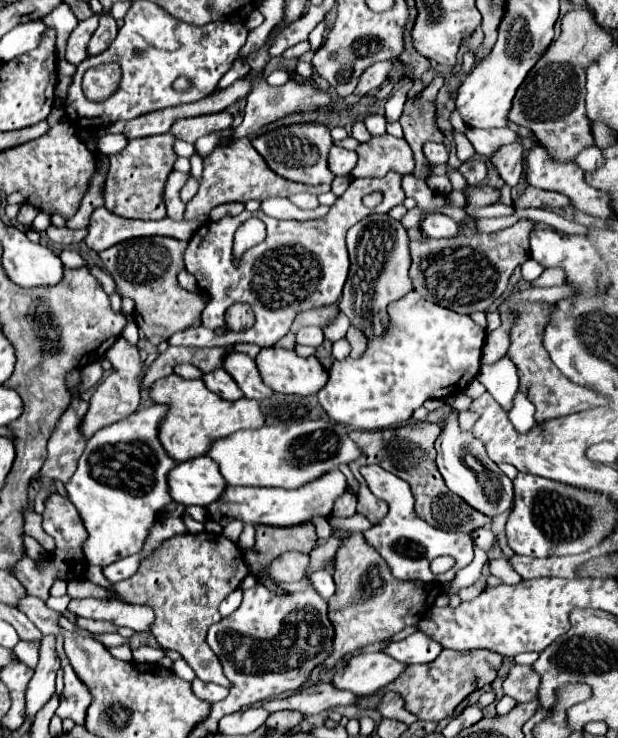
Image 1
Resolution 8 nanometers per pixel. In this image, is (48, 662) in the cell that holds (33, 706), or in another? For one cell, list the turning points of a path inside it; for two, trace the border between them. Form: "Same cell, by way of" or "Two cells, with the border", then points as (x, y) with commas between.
Same cell, by way of (41, 684)

